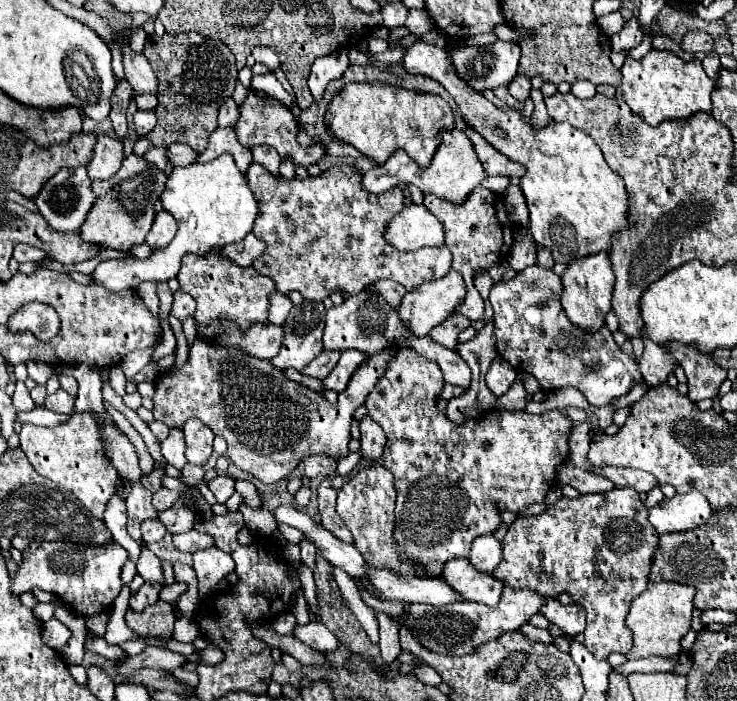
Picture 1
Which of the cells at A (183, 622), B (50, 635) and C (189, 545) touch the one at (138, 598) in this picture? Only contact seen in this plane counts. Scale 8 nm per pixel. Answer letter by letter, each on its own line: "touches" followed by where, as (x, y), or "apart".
A: apart
B: apart
C: apart

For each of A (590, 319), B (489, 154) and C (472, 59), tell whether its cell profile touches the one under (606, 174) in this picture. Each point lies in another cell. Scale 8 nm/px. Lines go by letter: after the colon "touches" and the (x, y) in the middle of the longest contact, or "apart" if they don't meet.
A: touches (587, 255)
B: touches (493, 147)
C: touches (460, 76)

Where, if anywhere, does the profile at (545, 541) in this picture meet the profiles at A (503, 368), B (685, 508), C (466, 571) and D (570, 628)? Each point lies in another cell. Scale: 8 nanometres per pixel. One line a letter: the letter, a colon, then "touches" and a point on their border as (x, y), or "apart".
A: apart
B: touches (652, 524)
C: touches (499, 578)
D: touches (584, 615)

